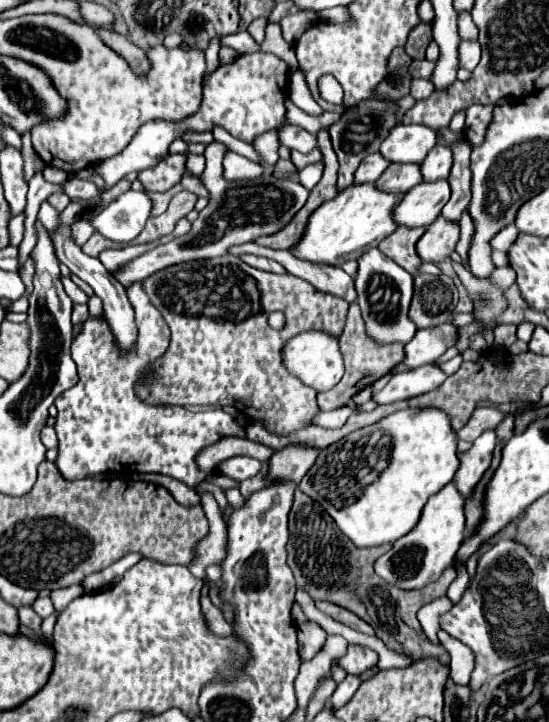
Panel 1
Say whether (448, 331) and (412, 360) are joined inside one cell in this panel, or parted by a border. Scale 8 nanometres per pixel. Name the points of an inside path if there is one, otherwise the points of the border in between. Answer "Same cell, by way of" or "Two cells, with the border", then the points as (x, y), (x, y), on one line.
Same cell, by way of (432, 347)

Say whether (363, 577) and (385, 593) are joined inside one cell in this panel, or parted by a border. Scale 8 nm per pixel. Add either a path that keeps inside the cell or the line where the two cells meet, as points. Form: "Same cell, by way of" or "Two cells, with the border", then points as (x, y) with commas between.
Same cell, by way of (382, 593)

